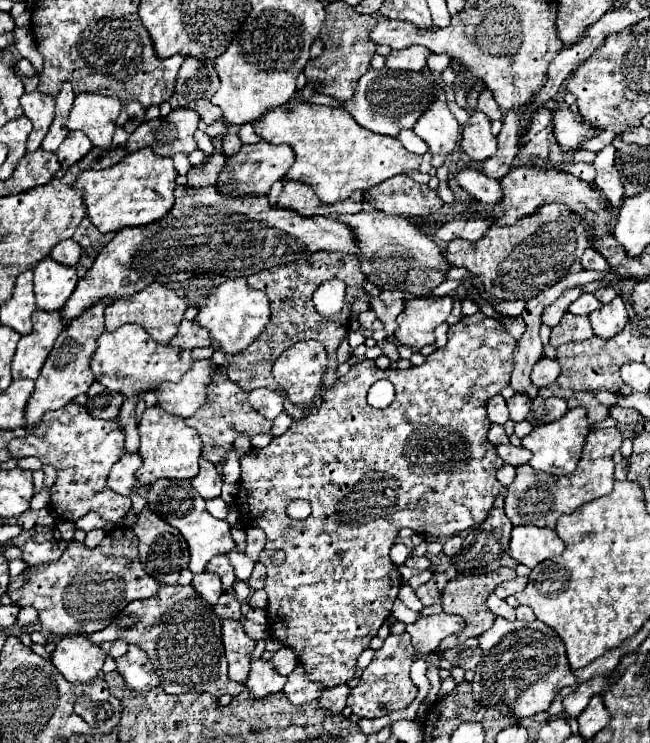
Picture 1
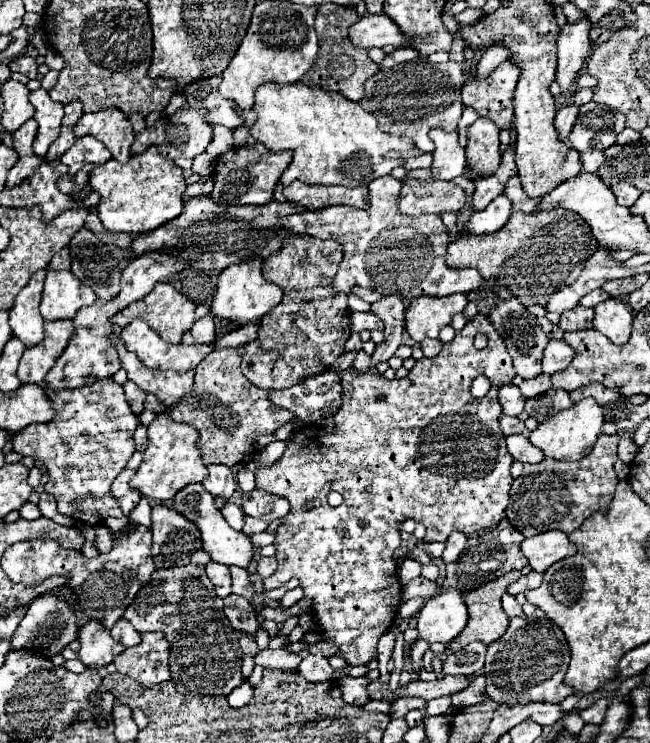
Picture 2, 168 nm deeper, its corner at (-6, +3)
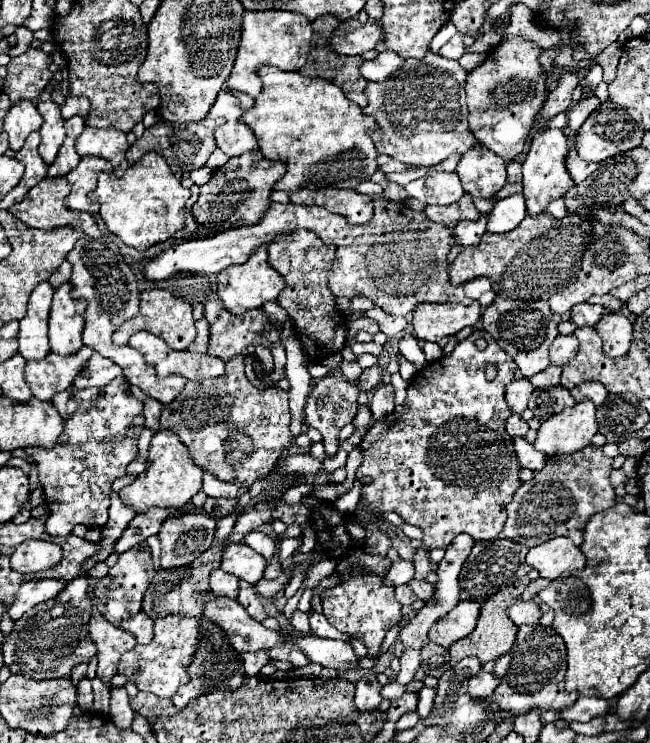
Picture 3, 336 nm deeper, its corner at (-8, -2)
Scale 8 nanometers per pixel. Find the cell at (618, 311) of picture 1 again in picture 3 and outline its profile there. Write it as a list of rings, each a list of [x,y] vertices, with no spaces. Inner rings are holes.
[[[606,312],[596,324],[596,332],[604,340],[604,352],[610,358],[624,356],[632,342],[632,322],[620,312]]]

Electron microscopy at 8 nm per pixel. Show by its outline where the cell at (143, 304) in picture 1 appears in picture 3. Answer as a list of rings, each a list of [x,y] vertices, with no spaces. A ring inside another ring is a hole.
[[[158,288],[144,290],[140,294],[140,312],[134,318],[130,318],[128,322],[124,322],[112,338],[114,338],[116,344],[128,344],[130,336],[134,332],[140,332],[140,330],[146,330],[146,332],[152,332],[152,334],[160,336],[174,350],[184,350],[196,338],[196,328],[194,328],[194,318],[192,318],[190,304],[186,304],[184,300],[172,296],[170,292],[158,290]]]

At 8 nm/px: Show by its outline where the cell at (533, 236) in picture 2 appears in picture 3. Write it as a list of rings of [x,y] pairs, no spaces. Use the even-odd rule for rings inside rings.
[[[538,214],[536,218],[526,216],[512,232],[486,232],[478,246],[464,248],[450,264],[450,282],[462,284],[472,278],[486,276],[490,278],[496,294],[502,298],[548,300],[552,294],[556,294],[556,290],[574,282],[580,270],[580,258],[584,256],[584,250],[590,242],[590,230],[592,228],[588,220],[576,214],[568,214],[560,220],[550,214]]]

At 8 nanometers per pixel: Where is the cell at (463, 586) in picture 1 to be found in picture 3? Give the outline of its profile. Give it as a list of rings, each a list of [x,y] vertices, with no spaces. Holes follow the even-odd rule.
[[[524,576],[524,578],[520,578],[516,584],[506,586],[506,588],[500,588],[494,596],[490,596],[486,602],[482,602],[480,618],[478,618],[478,624],[476,624],[476,628],[472,630],[472,634],[464,636],[462,640],[458,640],[456,644],[450,646],[450,664],[456,664],[458,660],[462,660],[462,658],[466,658],[466,656],[476,656],[476,658],[484,664],[484,662],[488,662],[488,660],[496,660],[500,654],[504,654],[504,652],[508,652],[508,650],[512,648],[512,644],[514,644],[514,640],[516,640],[518,628],[516,628],[516,624],[508,618],[506,608],[520,598],[520,594],[522,594],[522,590],[524,590],[524,586],[526,586],[528,582],[530,582],[530,580]]]

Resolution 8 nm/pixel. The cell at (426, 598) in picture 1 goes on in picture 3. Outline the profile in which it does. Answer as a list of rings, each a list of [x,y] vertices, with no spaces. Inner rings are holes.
[[[412,580],[412,582],[408,582],[408,584],[412,586],[414,594],[416,594],[420,600],[424,600],[424,602],[428,602],[428,600],[432,598],[432,594],[434,594],[434,586],[428,584],[426,580]]]

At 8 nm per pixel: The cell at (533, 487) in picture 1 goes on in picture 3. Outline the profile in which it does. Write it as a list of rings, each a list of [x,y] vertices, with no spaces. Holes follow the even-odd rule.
[[[586,446],[586,450],[568,456],[550,456],[546,466],[534,472],[534,478],[516,490],[512,502],[506,506],[508,520],[500,536],[528,548],[554,536],[568,536],[576,546],[580,546],[588,518],[616,504],[616,492],[608,480],[612,462],[614,460],[608,458],[600,446]]]

